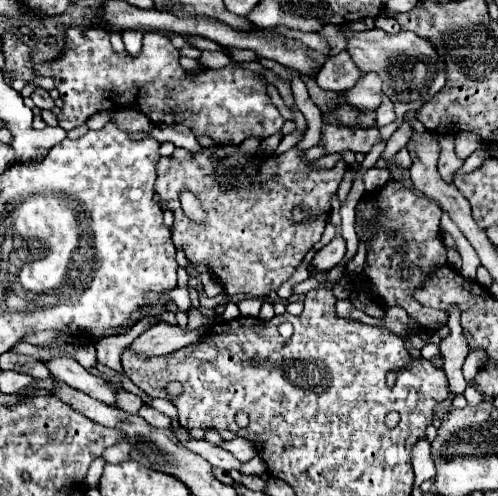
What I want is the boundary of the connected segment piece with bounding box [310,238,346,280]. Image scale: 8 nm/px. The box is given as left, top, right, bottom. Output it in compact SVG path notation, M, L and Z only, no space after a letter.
M334 238L328 246L324 246L320 252L316 252L316 256L312 258L312 278L320 280L320 272L328 272L334 266L340 264L340 260L346 254L346 244L344 238Z

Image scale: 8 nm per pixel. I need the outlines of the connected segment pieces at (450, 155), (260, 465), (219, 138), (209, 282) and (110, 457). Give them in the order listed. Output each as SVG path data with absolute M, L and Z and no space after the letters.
M440 136L440 160L438 160L438 172L446 182L452 182L452 174L464 164L464 160L460 160L458 156L454 156L454 138L452 136Z
M256 456L256 458L252 458L250 462L242 464L242 466L238 468L238 472L240 472L242 476L248 476L248 474L262 474L262 472L266 472L266 466L264 466L264 462Z
M70 26L66 30L66 42L62 52L52 60L44 64L34 64L32 70L36 76L50 76L54 78L56 90L60 92L60 100L64 106L58 114L58 126L64 130L72 130L86 122L88 116L104 110L122 110L122 108L134 108L150 118L154 126L160 124L184 124L188 126L196 136L210 136L216 144L242 144L248 138L266 140L268 136L280 132L284 118L280 116L278 108L272 104L266 84L256 72L244 70L242 66L228 64L224 68L202 68L198 72L186 72L179 62L179 51L172 46L168 36L162 36L160 32L144 32L142 38L142 50L138 56L130 56L128 52L114 52L108 32L102 28L86 28L86 26Z
M192 265L186 268L186 271L190 276L195 276L201 280L207 297L213 298L223 292L221 284L212 273L199 273L193 269Z
M122 440L120 444L114 444L112 448L106 448L104 460L110 462L110 464L118 464L118 462L130 458L128 452L130 452L130 442L128 442L128 440Z

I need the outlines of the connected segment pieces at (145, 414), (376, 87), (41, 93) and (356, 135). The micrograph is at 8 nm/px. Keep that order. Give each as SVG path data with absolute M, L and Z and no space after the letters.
M144 404L138 414L140 414L148 424L152 424L152 426L156 426L156 428L170 428L170 426L172 426L172 420L170 420L166 414L156 412L152 406L146 406L146 404Z
M364 74L352 90L344 92L344 98L352 106L366 110L376 110L380 106L380 96L382 96L382 84L376 74Z
M36 88L36 92L30 96L32 100L34 100L34 104L38 106L38 108L54 108L54 100L48 96L48 92L46 90L42 90L42 88Z
M336 124L322 126L320 146L324 146L326 154L334 152L370 152L370 148L378 142L378 128L346 128Z

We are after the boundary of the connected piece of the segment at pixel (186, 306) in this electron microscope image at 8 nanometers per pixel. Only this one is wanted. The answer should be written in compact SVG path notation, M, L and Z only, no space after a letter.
M184 286L184 288L174 288L174 290L168 292L168 296L176 302L179 310L186 312L186 314L192 310L192 300L190 300L190 290L188 290L188 286Z

